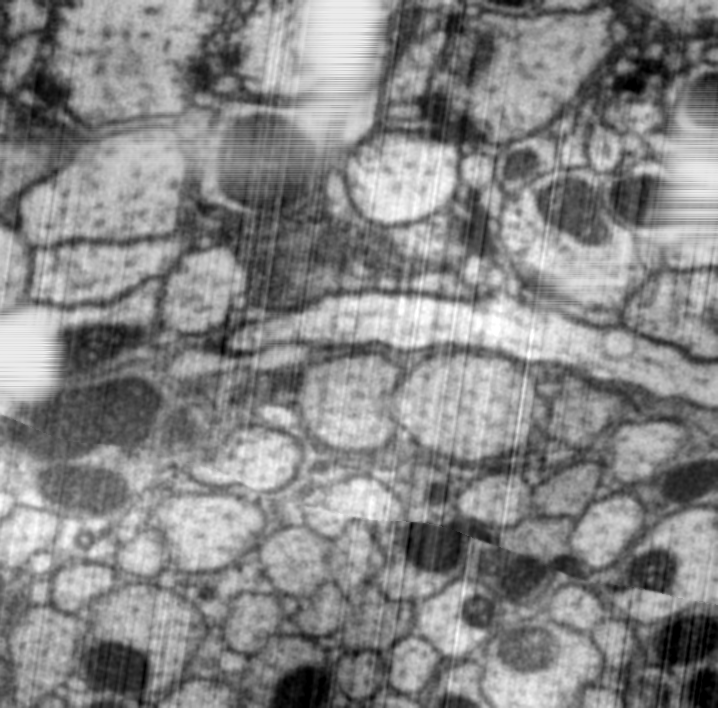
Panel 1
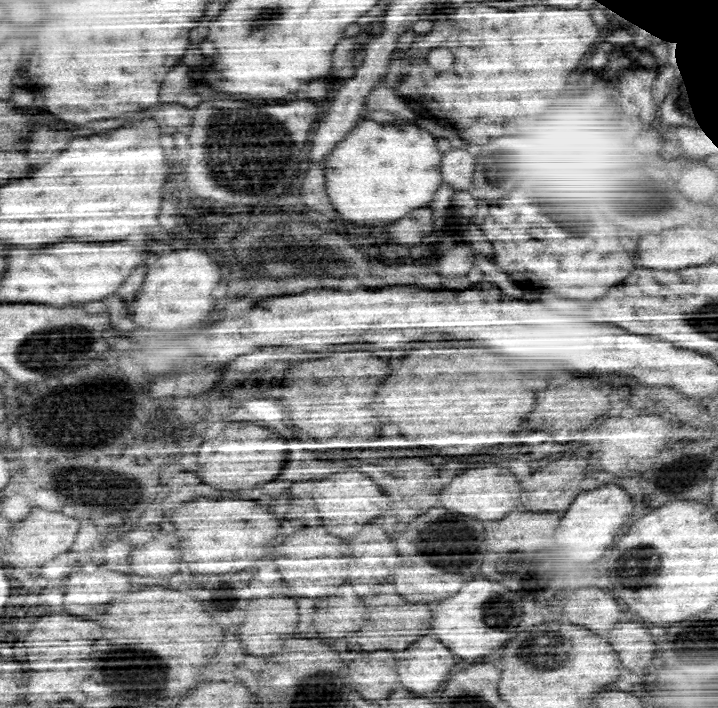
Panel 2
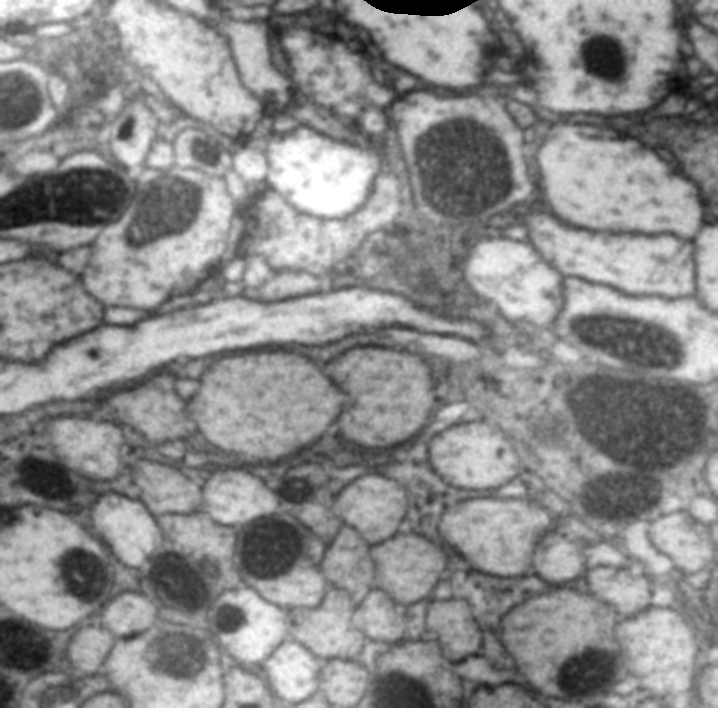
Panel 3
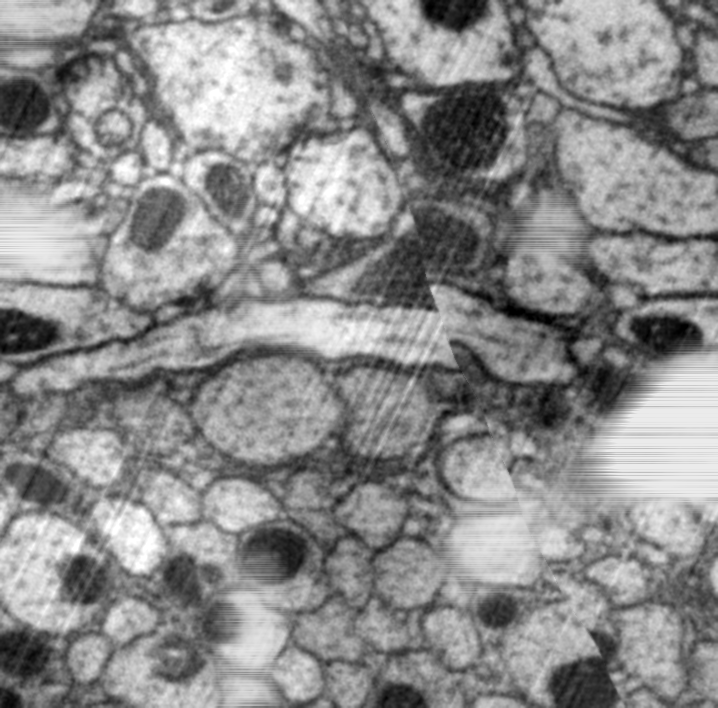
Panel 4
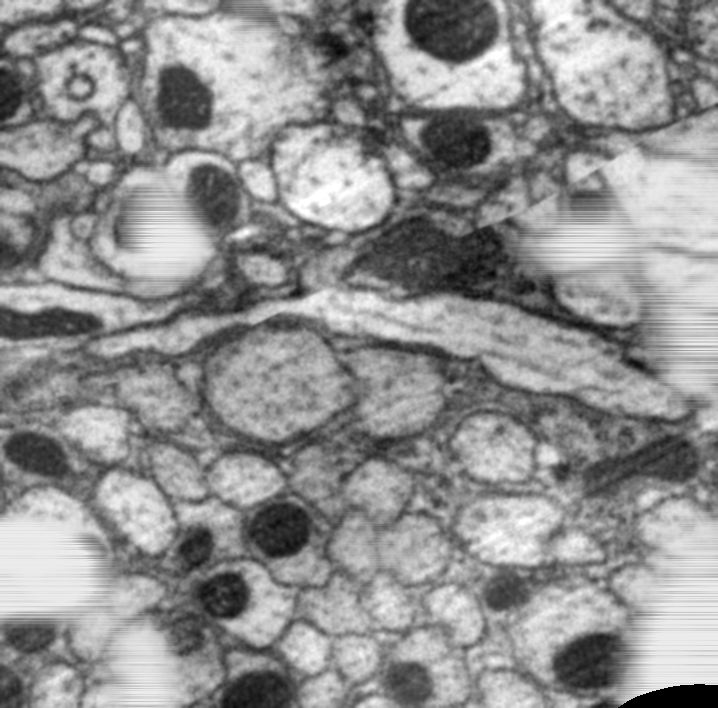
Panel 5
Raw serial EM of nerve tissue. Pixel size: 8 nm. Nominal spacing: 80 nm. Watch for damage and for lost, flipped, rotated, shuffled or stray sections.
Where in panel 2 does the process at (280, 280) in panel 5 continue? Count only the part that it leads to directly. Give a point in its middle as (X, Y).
(454, 262)

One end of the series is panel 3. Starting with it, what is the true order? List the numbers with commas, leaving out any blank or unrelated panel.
3, 1, 2, 4, 5

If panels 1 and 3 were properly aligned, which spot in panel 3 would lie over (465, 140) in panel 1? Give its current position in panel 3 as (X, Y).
(267, 136)

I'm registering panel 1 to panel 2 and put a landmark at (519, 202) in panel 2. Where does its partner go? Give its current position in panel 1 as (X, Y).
(534, 206)

